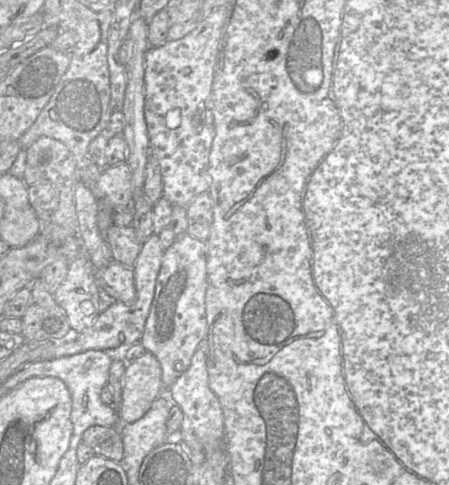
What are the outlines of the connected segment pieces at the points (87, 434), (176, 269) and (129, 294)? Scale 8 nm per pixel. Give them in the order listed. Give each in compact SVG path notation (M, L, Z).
M91 426L82 434L83 443L90 446L95 455L120 462L123 443L118 427Z
M188 233L176 237L174 243L164 251L161 267L156 279L155 293L145 322L140 343L153 354L161 365L163 390L168 389L190 366L191 359L207 338L206 293L208 287L206 242L191 237Z
M117 261L97 271L97 281L105 291L115 299L132 304L136 298L133 269Z

